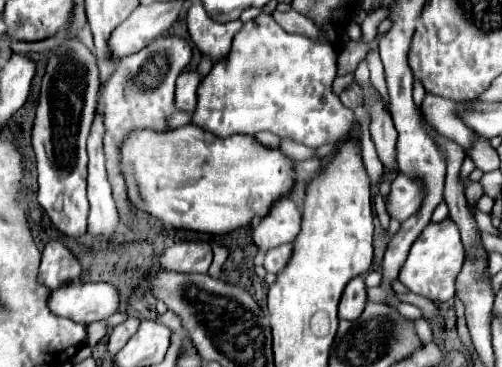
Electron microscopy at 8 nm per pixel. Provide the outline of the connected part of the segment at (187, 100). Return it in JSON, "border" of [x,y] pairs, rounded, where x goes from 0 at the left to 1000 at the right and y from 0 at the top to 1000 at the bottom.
{"border":[[[390,188],[359,199],[351,221],[351,297],[382,302],[390,292],[390,243],[402,221],[402,204]]]}

